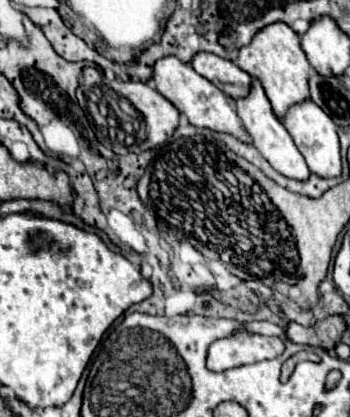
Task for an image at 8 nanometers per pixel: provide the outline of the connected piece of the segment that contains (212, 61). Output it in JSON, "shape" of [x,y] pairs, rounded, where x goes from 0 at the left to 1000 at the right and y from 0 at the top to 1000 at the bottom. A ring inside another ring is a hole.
{"shape":[[[563,127],[546,156],[586,189],[626,194],[637,223],[649,223],[660,237],[706,233],[717,218],[717,185],[654,141],[620,137],[609,127]]]}

